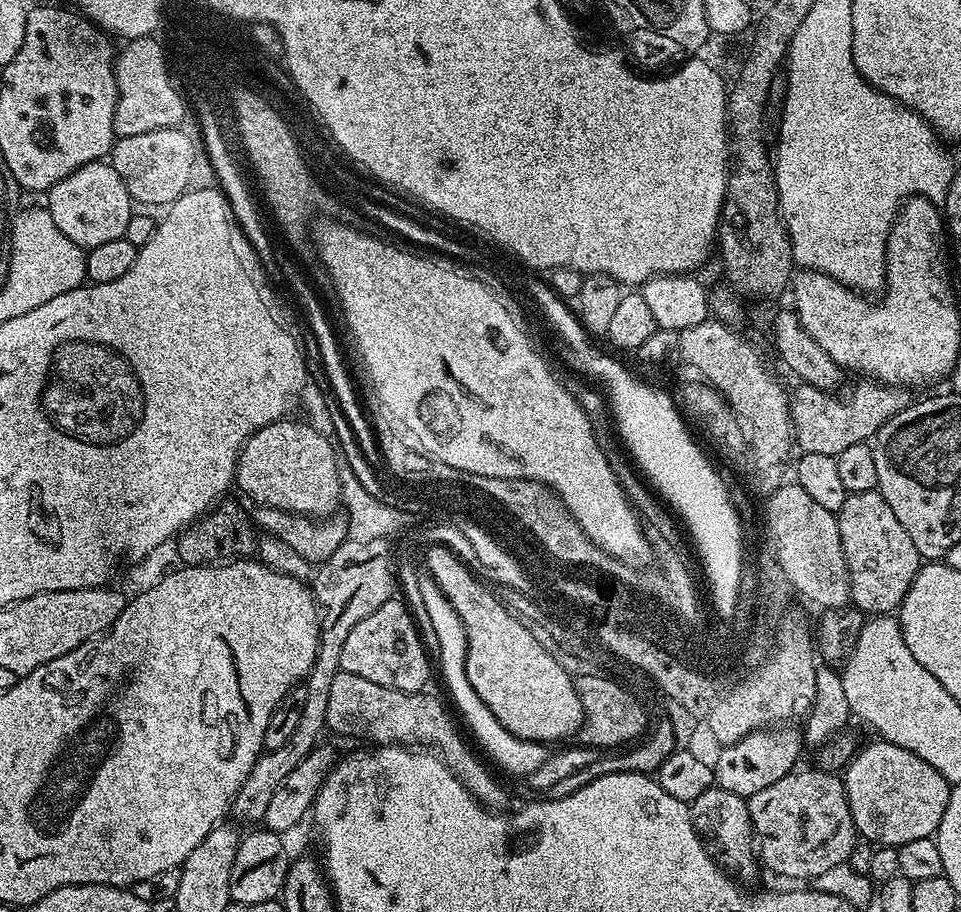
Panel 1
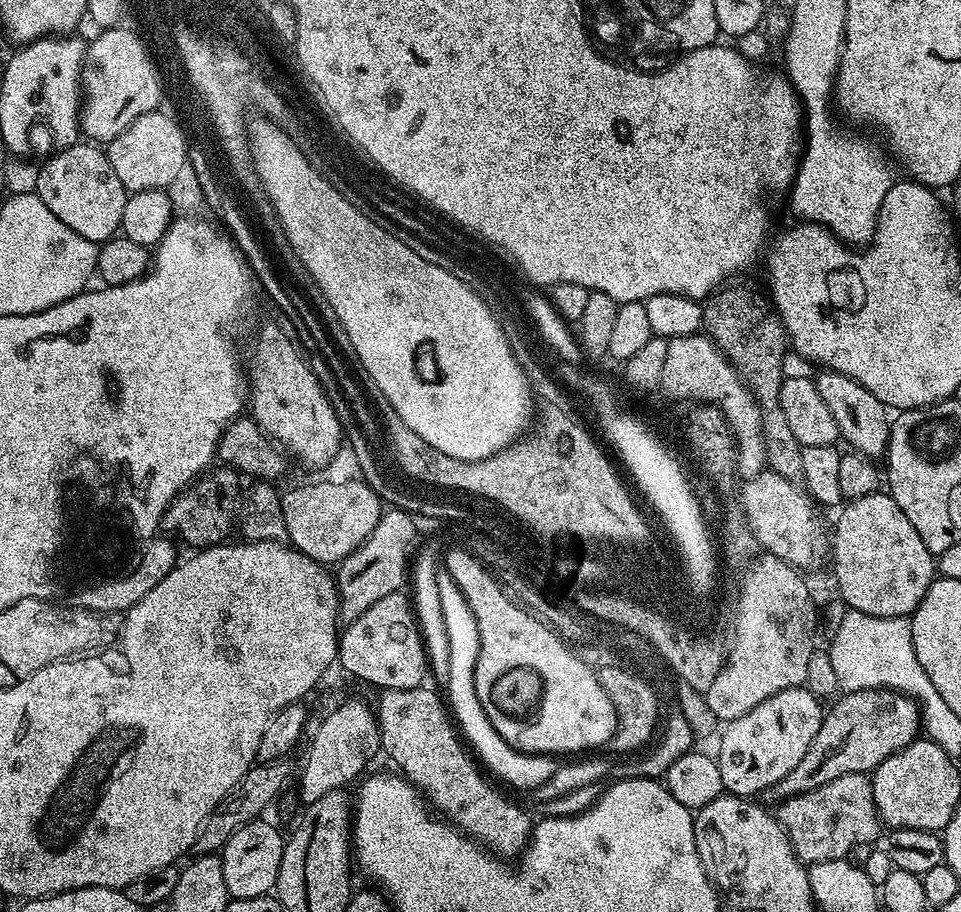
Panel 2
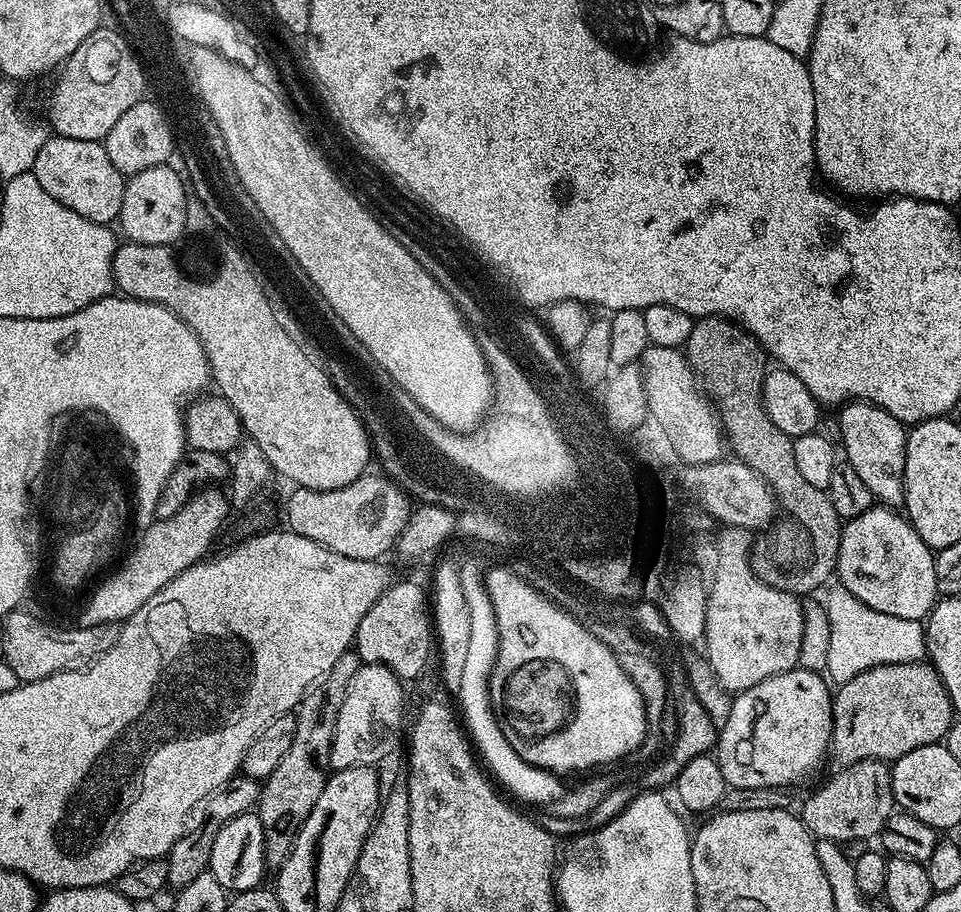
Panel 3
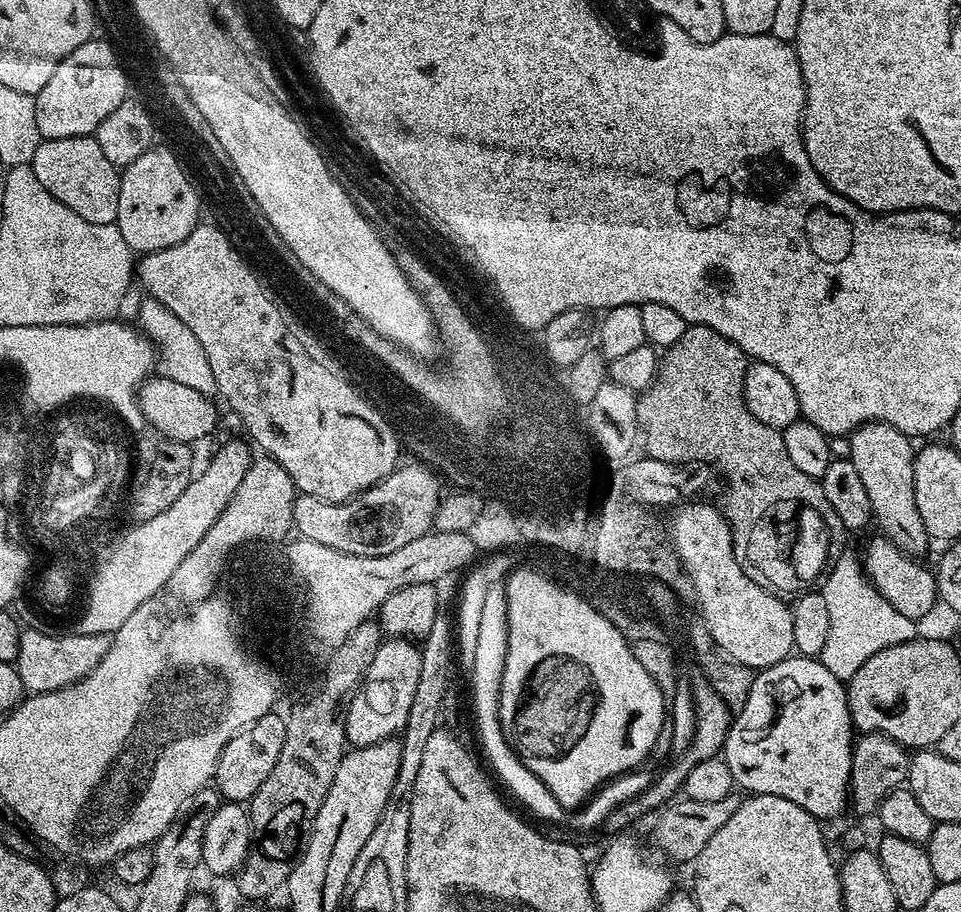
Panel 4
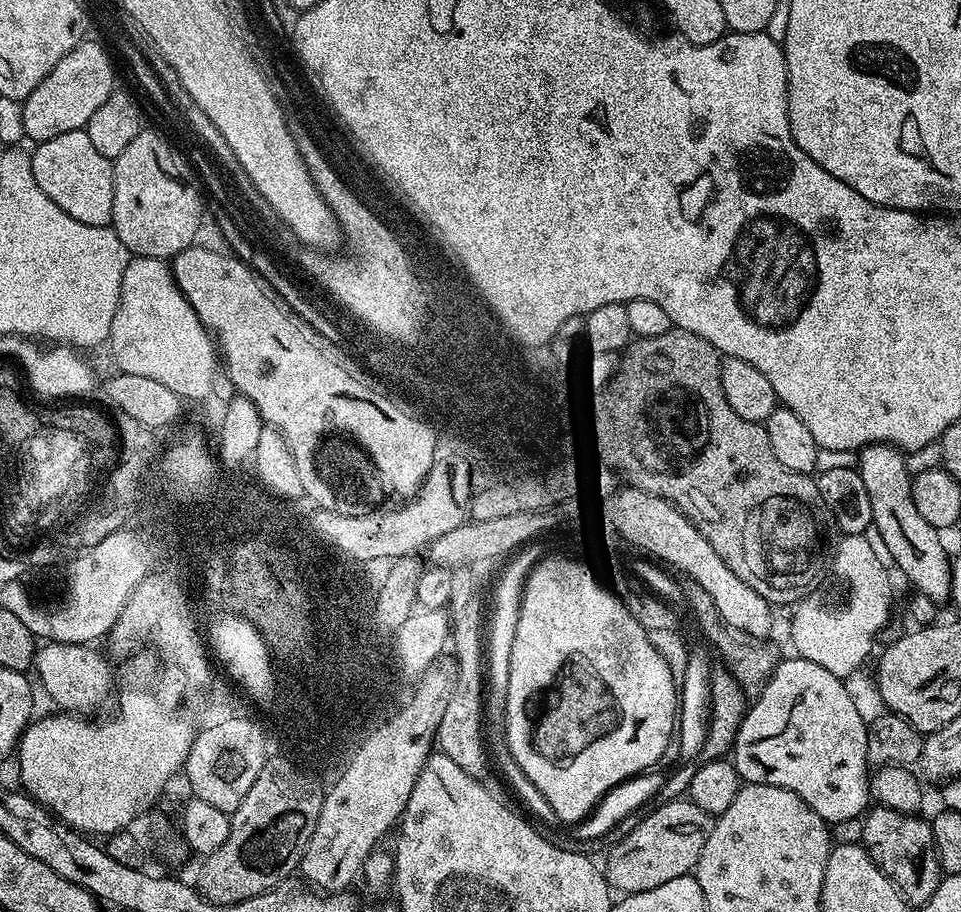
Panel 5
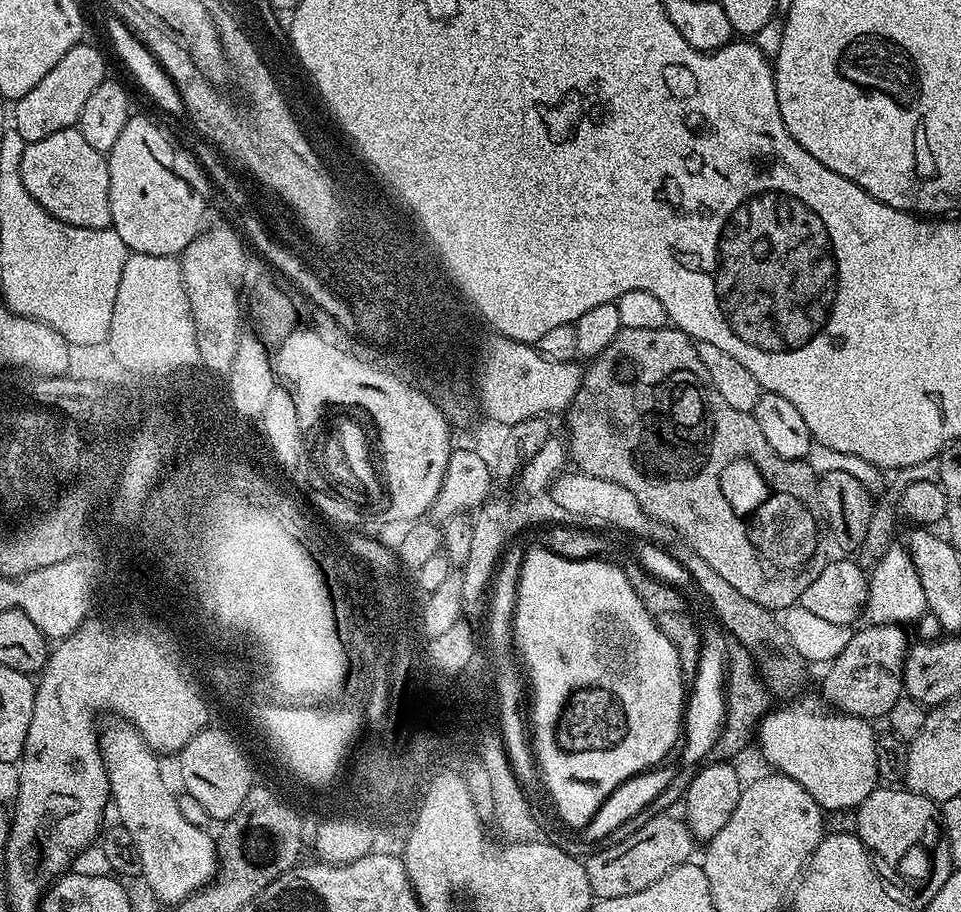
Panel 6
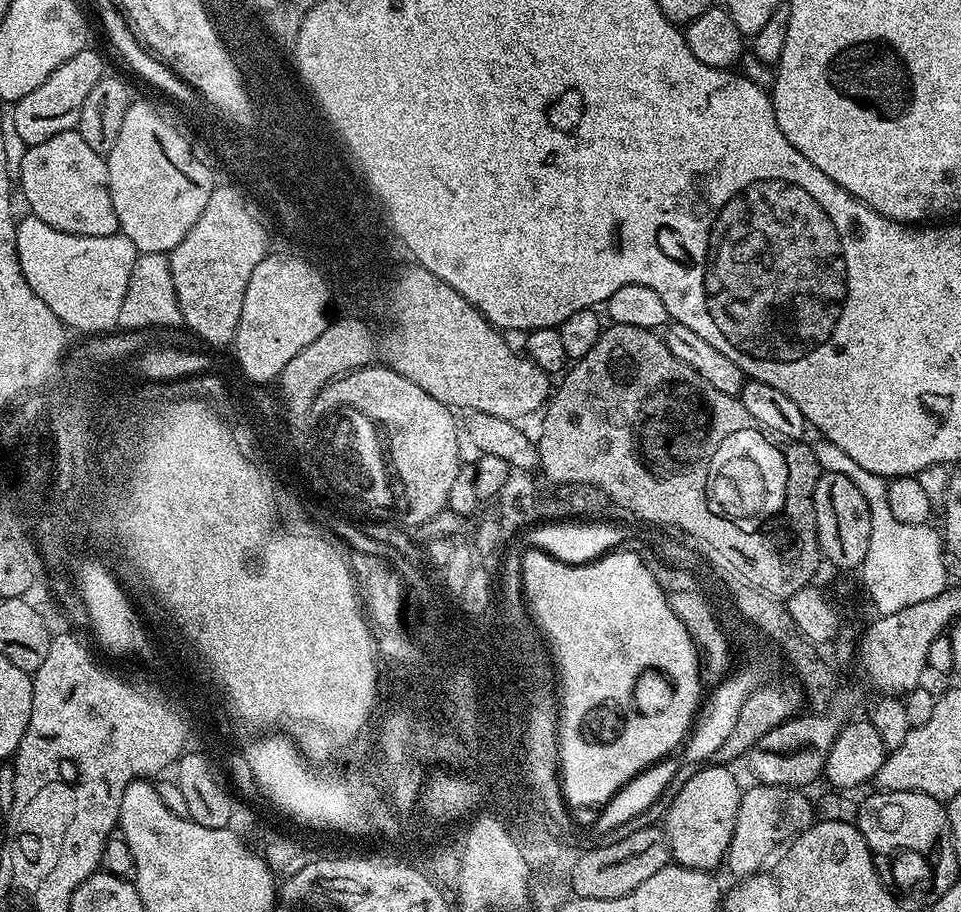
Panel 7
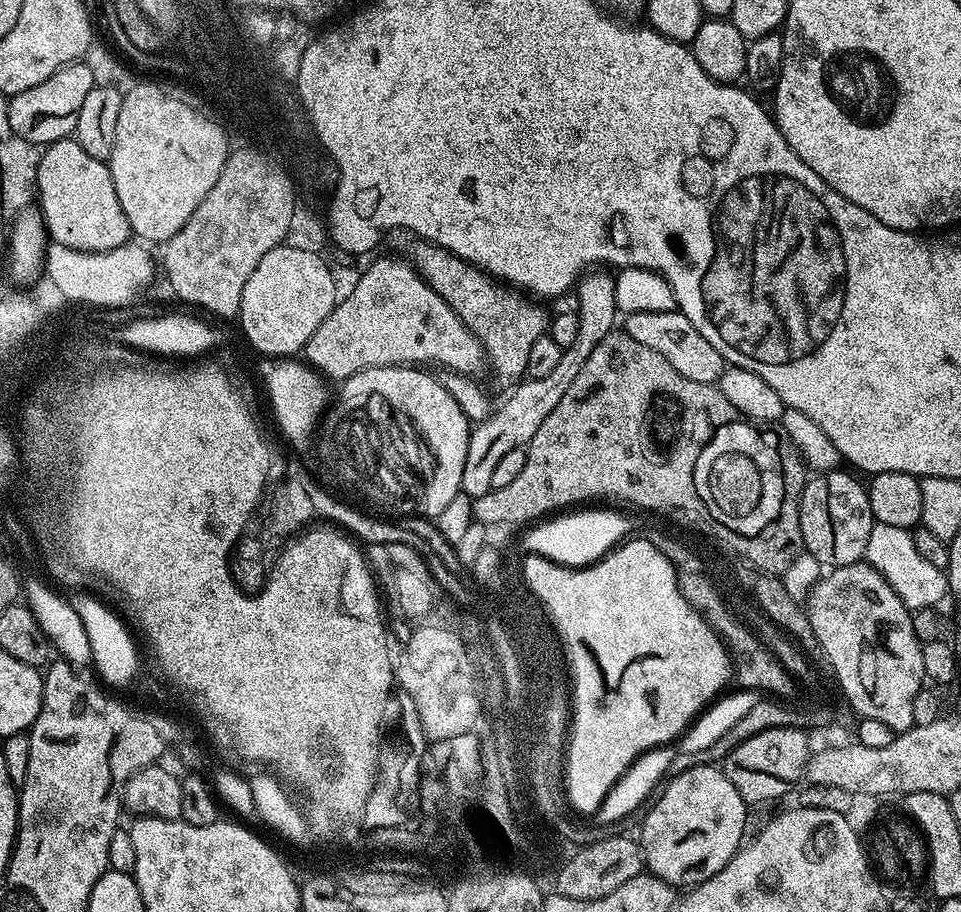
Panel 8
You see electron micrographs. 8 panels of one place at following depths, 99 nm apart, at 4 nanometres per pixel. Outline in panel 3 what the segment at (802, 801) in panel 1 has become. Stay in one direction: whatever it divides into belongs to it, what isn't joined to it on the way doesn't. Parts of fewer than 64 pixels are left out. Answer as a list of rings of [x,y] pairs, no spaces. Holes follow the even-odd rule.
[[[863,760],[854,762],[854,766],[839,769],[808,801],[804,804],[802,819],[808,831],[816,840],[832,840],[838,845],[844,845],[851,840],[869,840],[879,837],[884,831],[894,811],[892,798],[892,769],[883,760]]]

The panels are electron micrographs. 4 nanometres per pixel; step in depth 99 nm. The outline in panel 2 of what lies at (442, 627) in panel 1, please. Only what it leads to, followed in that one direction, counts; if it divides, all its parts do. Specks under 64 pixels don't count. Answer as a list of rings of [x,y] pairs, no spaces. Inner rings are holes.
[[[446,568],[438,572],[438,584],[440,584],[442,604],[444,604],[444,612],[446,612],[446,620],[448,620],[450,638],[452,638],[452,653],[446,657],[448,696],[446,690],[445,693],[453,719],[456,721],[461,735],[489,773],[494,772],[506,783],[530,792],[533,788],[544,785],[553,776],[559,763],[555,757],[518,751],[498,734],[498,730],[494,730],[493,723],[490,722],[490,718],[486,717],[486,712],[482,708],[481,702],[478,701],[477,688],[474,686],[474,670],[481,646],[477,619],[474,618],[473,611],[470,610],[469,603],[466,602],[460,587],[454,582],[454,578]]]

